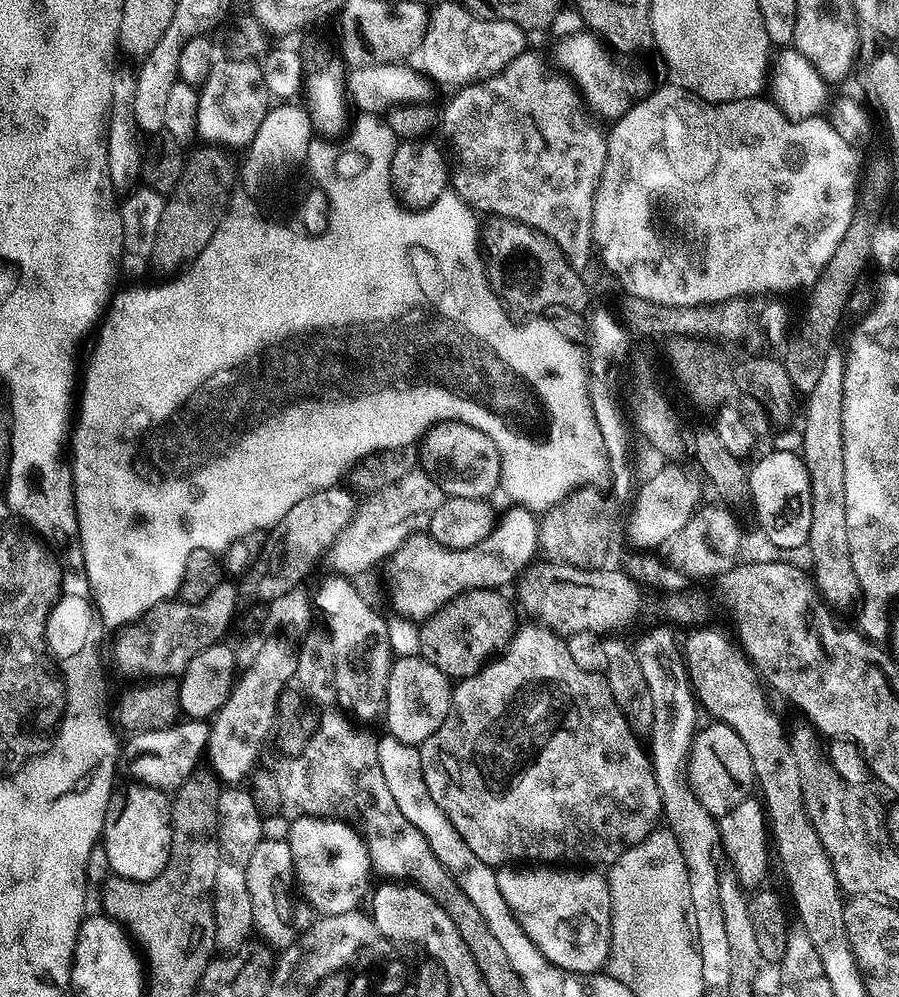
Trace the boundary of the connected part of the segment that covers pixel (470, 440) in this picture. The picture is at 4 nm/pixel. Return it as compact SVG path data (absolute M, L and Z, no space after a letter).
M439 420L424 433L418 444L418 464L443 490L445 497L488 500L491 492L500 488L500 455L494 442L490 442L482 430L474 430L474 426L466 426L461 420Z

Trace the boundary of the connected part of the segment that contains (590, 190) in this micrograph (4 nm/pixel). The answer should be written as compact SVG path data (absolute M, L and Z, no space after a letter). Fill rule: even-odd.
M526 50L514 62L510 62L501 70L497 76L491 76L485 80L477 80L474 84L465 84L452 96L452 101L442 108L442 128L444 124L444 136L448 139L448 144L452 147L452 156L450 152L450 188L457 192L469 208L477 213L491 214L492 216L505 216L508 220L517 220L542 234L546 234L562 250L562 254L574 266L578 273L585 271L591 260L594 260L594 245L592 242L592 199L596 196L596 186L600 179L602 166L605 162L605 154L608 149L608 142L603 131L599 132L594 125L588 124L583 128L580 125L580 108L582 109L582 98L576 91L575 85L563 75L555 71L547 72L540 68L540 60L532 53L532 50Z

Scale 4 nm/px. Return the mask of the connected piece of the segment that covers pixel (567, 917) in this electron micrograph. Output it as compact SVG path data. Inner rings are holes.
M500 866L496 868L496 877L506 906L510 906L530 942L534 942L554 966L567 972L598 972L607 965L612 941L612 899L603 871L581 870L576 866Z

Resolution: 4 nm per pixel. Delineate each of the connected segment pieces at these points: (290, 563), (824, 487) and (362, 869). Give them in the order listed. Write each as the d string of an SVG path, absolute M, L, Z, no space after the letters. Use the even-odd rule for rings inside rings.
M333 486L311 492L302 502L290 506L272 528L267 529L258 558L244 573L238 592L248 602L271 601L280 595L292 594L304 584L312 566L336 540L337 534L352 520L358 500L347 487ZM341 487L341 488L340 488Z
M839 351L828 353L822 366L822 374L818 374L818 382L814 390L806 393L802 404L802 446L799 455L804 458L804 465L810 474L810 538L806 545L807 551L812 551L816 559L814 583L824 597L824 603L833 609L848 608L861 599L858 574L854 572L854 562L851 558L850 538L846 532L846 458L842 442L842 398L844 397L844 357Z
M300 816L287 825L286 839L290 846L292 865L296 871L294 880L298 885L298 892L308 899L310 907L320 916L333 916L357 911L360 903L365 903L369 895L368 876L372 872L372 863L368 857L368 848L364 844L364 837L350 824L343 821L333 821L317 816Z

